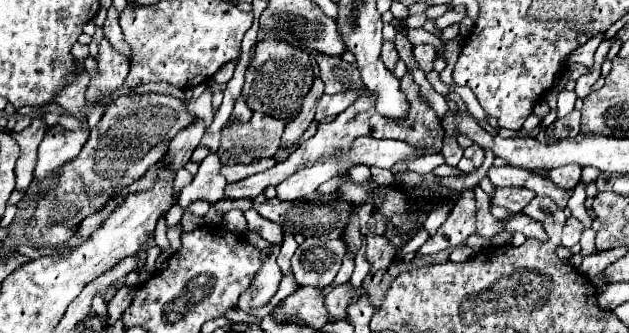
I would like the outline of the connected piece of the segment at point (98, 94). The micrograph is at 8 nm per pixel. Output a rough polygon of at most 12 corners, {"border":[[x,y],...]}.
{"border":[[103,38],[97,78],[85,96],[99,104],[123,88],[129,60]]}

